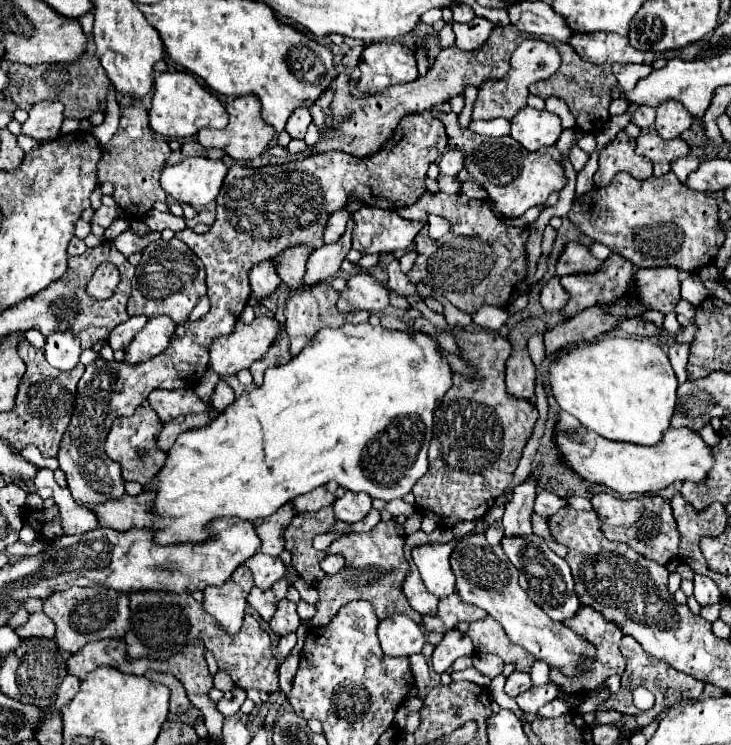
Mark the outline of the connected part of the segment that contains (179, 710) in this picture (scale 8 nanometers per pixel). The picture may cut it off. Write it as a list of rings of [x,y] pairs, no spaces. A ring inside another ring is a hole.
[[[150,670],[144,676],[152,682],[160,682],[160,684],[168,686],[168,690],[170,690],[170,712],[172,714],[184,714],[188,708],[192,708],[192,702],[188,700],[188,696],[184,692],[184,686],[172,674],[160,674],[160,672]]]

